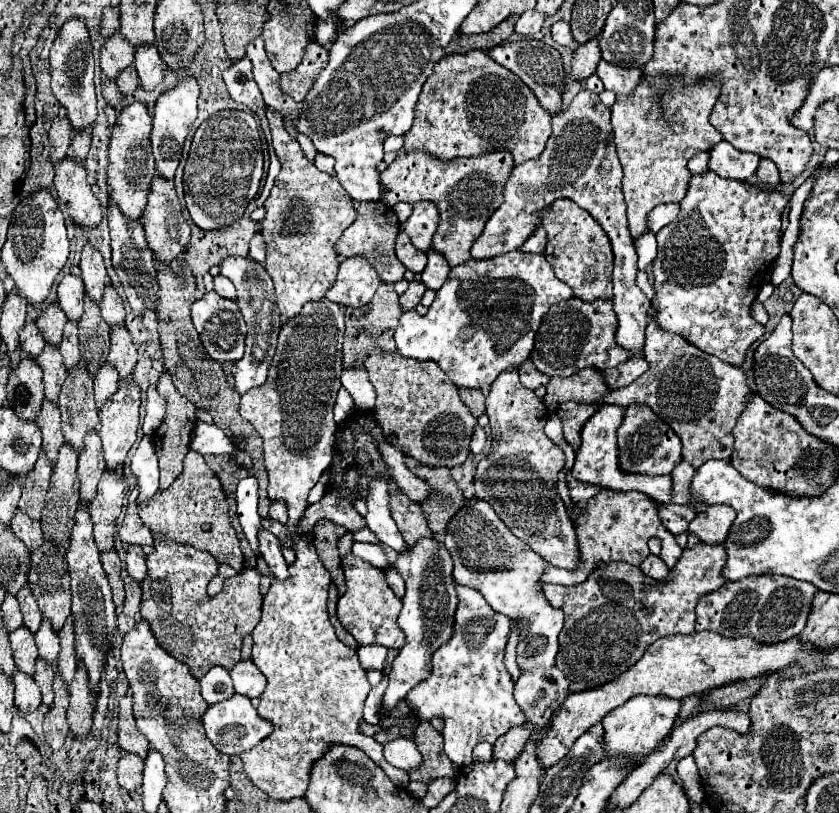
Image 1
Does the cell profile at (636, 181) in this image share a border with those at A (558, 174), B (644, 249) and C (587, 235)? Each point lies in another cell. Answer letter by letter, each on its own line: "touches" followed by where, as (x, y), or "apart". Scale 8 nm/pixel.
A: touches (621, 175)
B: touches (640, 234)
C: apart

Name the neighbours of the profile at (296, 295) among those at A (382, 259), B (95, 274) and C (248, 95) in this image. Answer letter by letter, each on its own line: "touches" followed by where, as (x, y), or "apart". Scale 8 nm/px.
A: touches (345, 229)
B: apart
C: touches (265, 113)

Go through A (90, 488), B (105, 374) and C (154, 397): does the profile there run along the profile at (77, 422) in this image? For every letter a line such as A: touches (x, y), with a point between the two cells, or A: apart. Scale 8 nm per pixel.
A: touches (84, 438)
B: touches (93, 394)
C: apart

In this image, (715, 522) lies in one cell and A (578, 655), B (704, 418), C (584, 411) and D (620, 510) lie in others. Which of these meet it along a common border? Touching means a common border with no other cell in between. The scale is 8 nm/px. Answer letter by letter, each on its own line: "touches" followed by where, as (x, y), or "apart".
A: touches (712, 543)
B: apart
C: apart
D: apart

